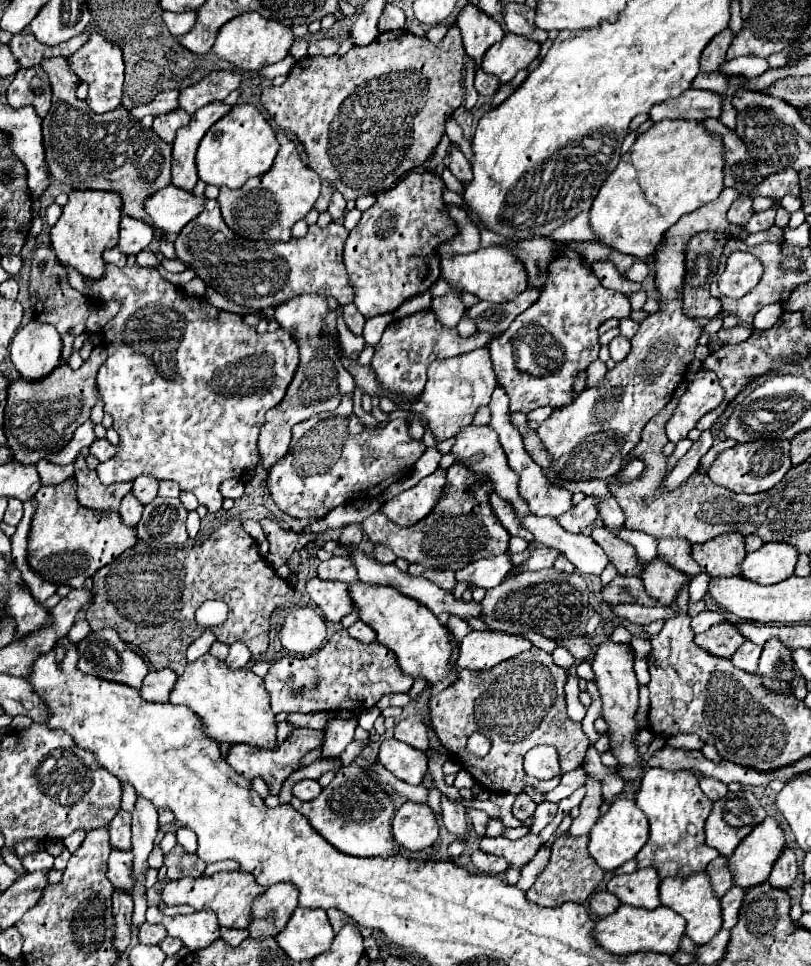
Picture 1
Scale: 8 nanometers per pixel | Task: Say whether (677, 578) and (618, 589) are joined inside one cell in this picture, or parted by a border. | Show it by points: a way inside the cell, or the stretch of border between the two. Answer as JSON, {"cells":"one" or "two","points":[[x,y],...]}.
{"cells":"two","points":[[640,576],[640,579],[644,584],[646,593],[648,593],[650,597],[653,597],[657,601],[657,604]]}

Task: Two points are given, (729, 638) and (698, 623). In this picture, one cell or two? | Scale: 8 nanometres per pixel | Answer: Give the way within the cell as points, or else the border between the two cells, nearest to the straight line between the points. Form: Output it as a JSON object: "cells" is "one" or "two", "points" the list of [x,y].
{"cells":"two","points":[[695,634],[704,633],[704,631],[707,631],[712,625],[715,625],[716,623],[719,623],[720,621],[723,621],[725,619]]}

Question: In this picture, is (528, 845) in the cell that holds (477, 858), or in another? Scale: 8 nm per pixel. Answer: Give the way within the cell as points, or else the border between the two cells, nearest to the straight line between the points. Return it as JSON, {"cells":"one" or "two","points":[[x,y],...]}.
{"cells":"two","points":[[480,849],[484,851],[484,853],[491,853],[492,855],[503,857],[509,863],[510,867]]}

